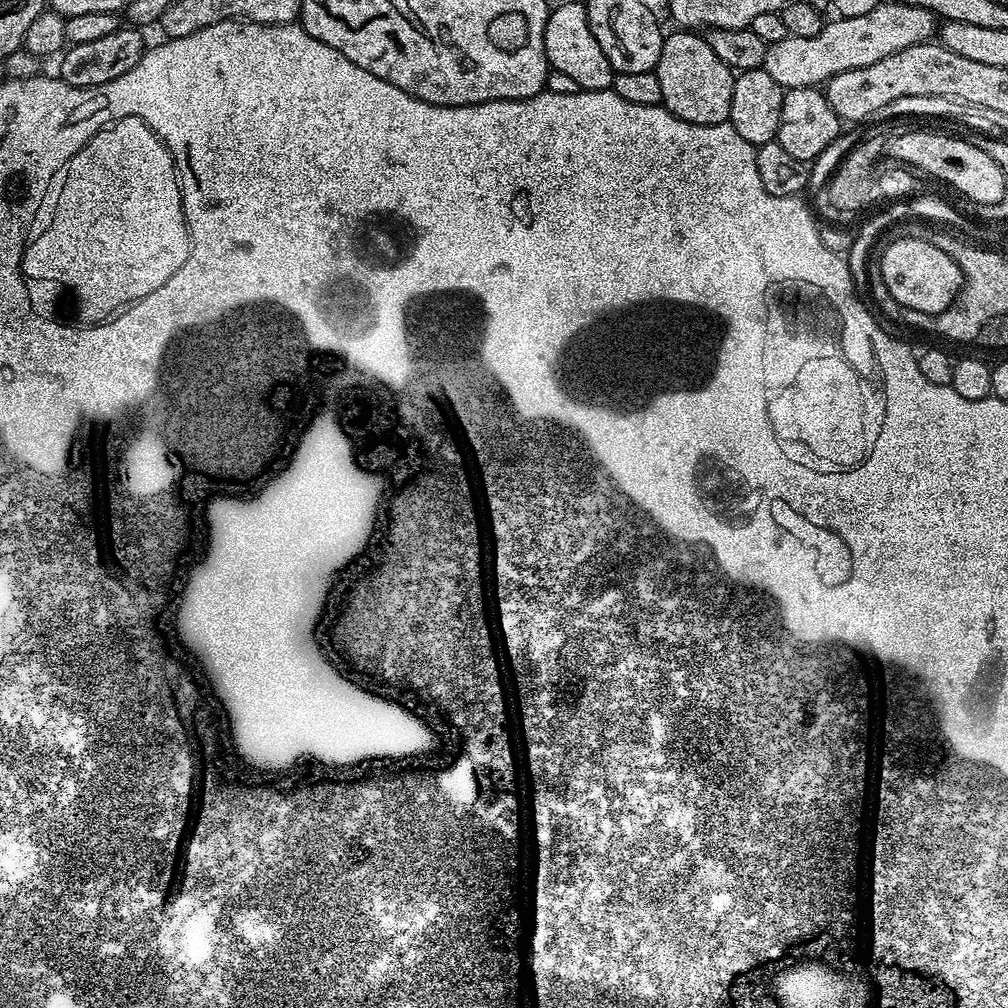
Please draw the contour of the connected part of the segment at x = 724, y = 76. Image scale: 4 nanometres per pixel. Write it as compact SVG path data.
M672 30L676 32L668 32L664 37L664 45L662 46L662 54L656 63L655 74L658 82L662 85L662 98L664 99L663 107L667 108L672 115L685 120L686 122L694 122L695 124L723 124L728 120L730 114L730 98L732 97L732 82L734 79L733 69L726 66L726 62L722 62L722 58L718 58L718 54L714 54L714 50L710 50L707 39L703 35L697 34L692 30Z

